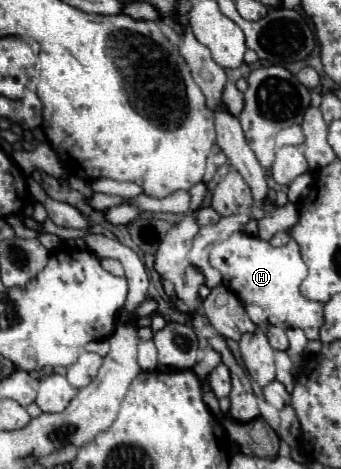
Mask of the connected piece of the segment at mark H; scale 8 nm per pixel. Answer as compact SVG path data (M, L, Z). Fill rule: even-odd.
M244 232L232 234L228 240L216 244L210 252L210 264L222 274L222 282L244 304L258 304L270 314L270 324L278 328L302 328L308 340L318 338L322 326L322 304L304 298L298 292L300 282L306 278L306 264L300 258L298 244L290 240L286 246L274 248L270 242L248 236Z

